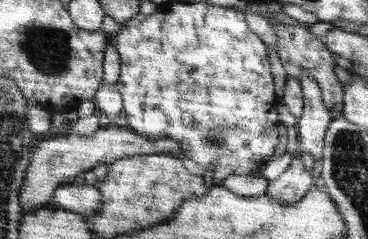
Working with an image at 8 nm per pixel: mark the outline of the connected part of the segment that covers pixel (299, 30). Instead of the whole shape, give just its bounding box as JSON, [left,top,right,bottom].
[272,24,344,119]

